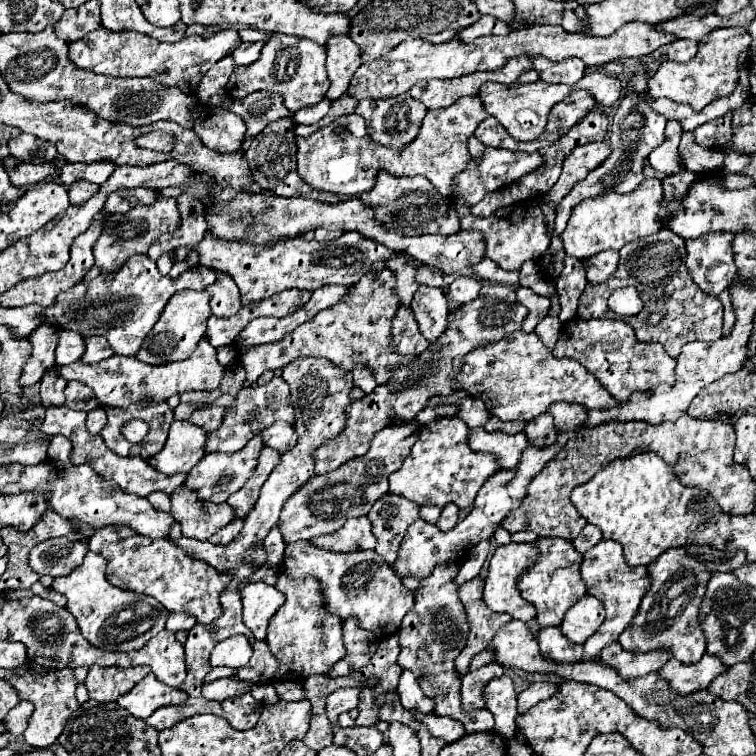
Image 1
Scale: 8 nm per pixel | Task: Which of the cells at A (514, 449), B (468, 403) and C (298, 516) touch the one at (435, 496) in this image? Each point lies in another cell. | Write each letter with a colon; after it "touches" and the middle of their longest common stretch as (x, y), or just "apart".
A: touches (482, 451)
B: touches (462, 421)
C: touches (404, 459)

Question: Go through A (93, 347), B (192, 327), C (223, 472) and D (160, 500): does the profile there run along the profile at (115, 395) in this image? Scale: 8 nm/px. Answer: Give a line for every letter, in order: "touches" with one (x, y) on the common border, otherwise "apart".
A: touches (97, 362)
B: touches (169, 362)
C: apart
D: apart

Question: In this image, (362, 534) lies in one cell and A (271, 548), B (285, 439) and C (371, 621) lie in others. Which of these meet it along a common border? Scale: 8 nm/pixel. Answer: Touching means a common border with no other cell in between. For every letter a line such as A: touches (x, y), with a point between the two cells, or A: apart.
A: apart
B: apart
C: touches (344, 552)

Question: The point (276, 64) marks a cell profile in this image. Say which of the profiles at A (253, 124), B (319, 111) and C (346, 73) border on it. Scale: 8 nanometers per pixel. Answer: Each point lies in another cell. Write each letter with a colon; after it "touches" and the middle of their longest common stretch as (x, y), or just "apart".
A: touches (273, 92)
B: touches (310, 106)
C: touches (327, 72)

